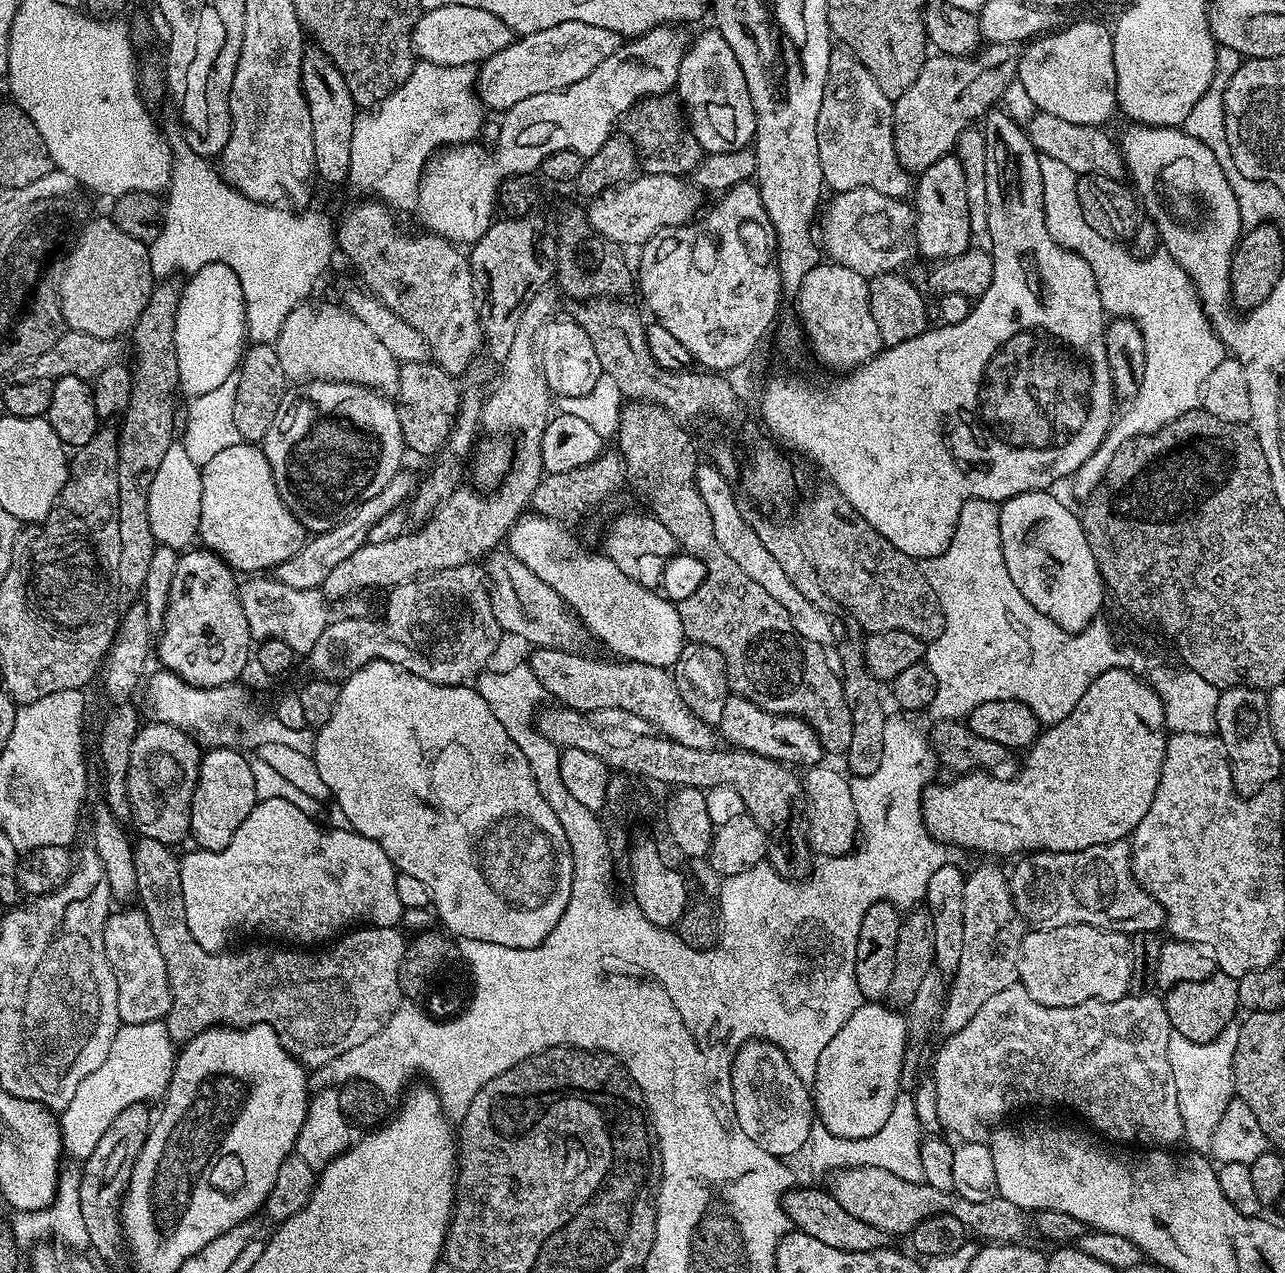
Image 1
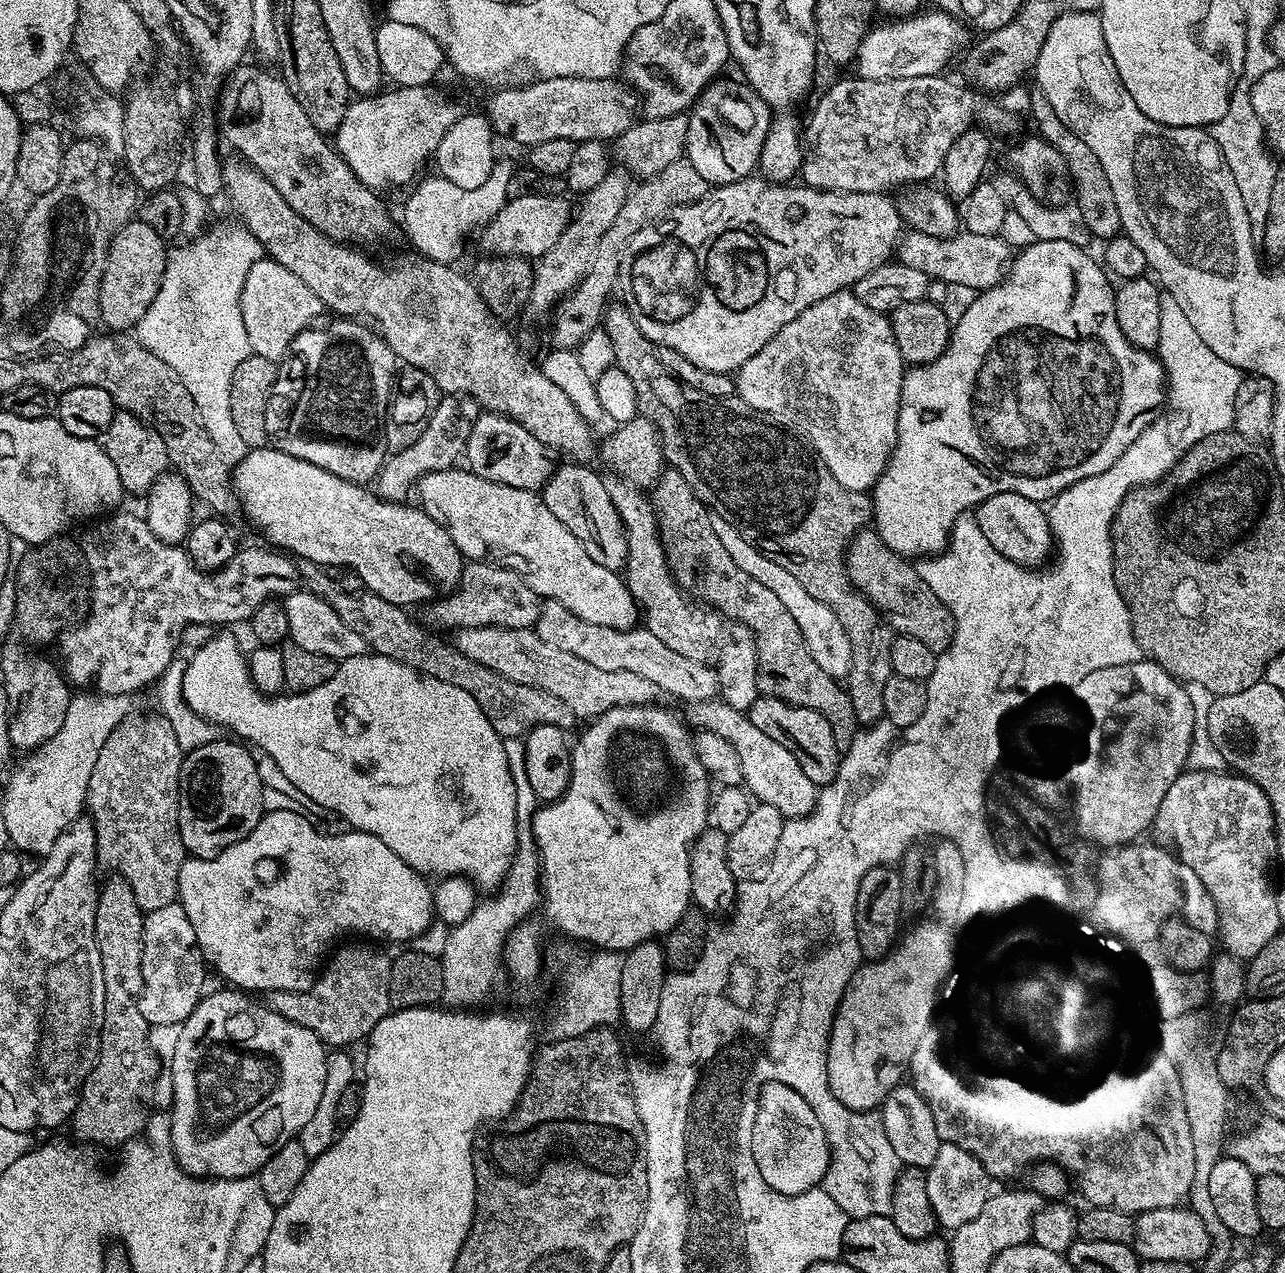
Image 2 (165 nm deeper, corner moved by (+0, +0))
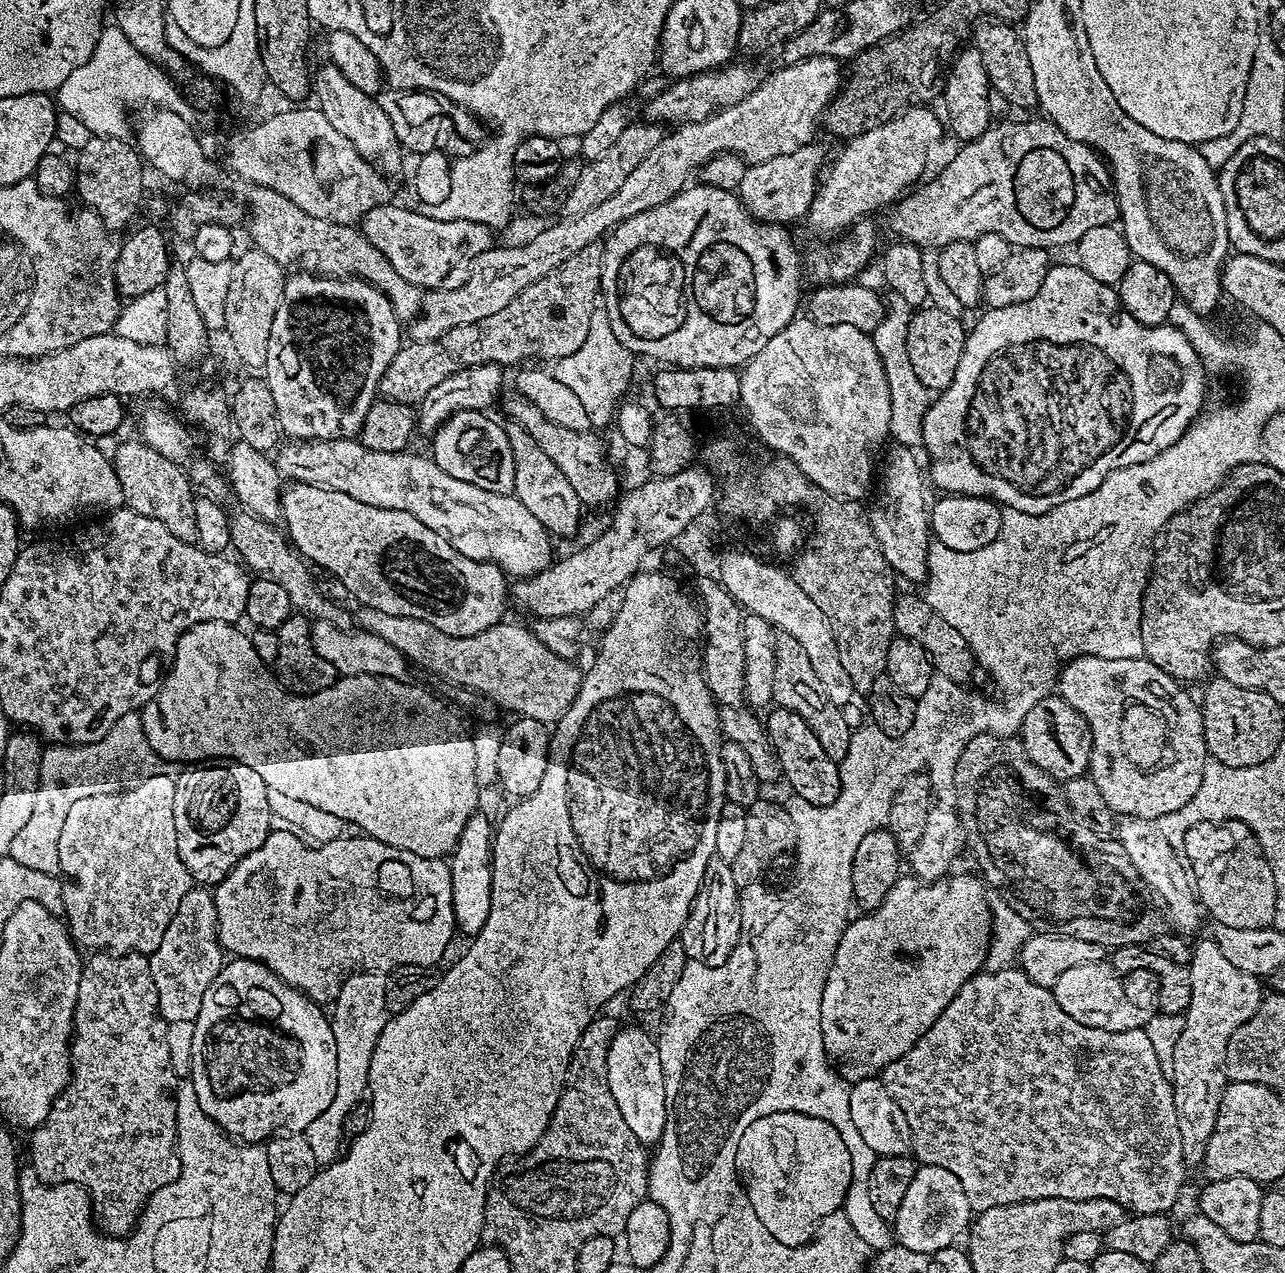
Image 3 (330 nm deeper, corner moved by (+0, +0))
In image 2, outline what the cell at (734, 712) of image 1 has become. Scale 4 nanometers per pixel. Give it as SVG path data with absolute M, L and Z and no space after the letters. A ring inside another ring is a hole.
M761 694L748 707L747 714L750 722L754 722L758 730L762 730L762 734L770 734L774 742L782 742L782 746L786 746L786 750L790 750L794 758L798 758L798 766L802 766L810 782L823 786L834 779L842 754L834 742L834 734L826 731L826 725L817 712L809 712L807 708L794 708L786 702L771 700ZM784 720L788 723L788 728L784 725Z

